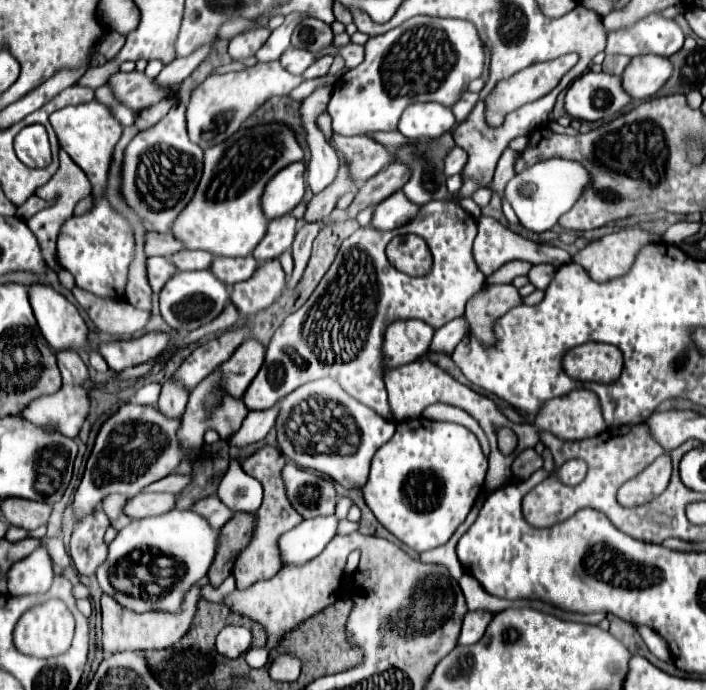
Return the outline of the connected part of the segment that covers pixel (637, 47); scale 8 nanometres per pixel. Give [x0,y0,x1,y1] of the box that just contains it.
[605,12,683,58]

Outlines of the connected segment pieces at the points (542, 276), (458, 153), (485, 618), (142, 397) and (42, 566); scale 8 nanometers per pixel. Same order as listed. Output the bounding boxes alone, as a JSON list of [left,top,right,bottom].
[[529,264,555,290],[445,146,467,176],[459,610,493,644],[133,382,161,406],[7,548,51,594]]

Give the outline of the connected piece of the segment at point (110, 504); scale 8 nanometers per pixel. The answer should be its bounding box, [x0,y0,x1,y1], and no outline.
[103,494,127,520]

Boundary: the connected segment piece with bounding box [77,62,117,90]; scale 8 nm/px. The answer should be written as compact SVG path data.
M107 62L107 64L97 66L97 68L91 66L91 68L77 80L77 84L79 84L79 86L87 86L87 88L91 88L91 90L97 90L99 86L105 84L105 80L107 80L113 72L117 72L117 64L115 64L115 62Z

